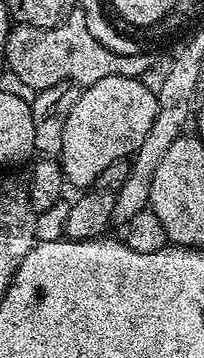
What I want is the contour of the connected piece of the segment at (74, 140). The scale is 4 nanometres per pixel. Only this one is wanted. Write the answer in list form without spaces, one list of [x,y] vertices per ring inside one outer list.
[[[103,77],[103,81],[95,81],[84,88],[75,101],[75,109],[67,113],[67,126],[63,128],[63,149],[59,156],[61,172],[65,174],[66,184],[70,188],[89,189],[96,184],[99,173],[107,169],[116,159],[129,159],[151,129],[155,121],[157,109],[157,92],[148,87],[140,78]]]

